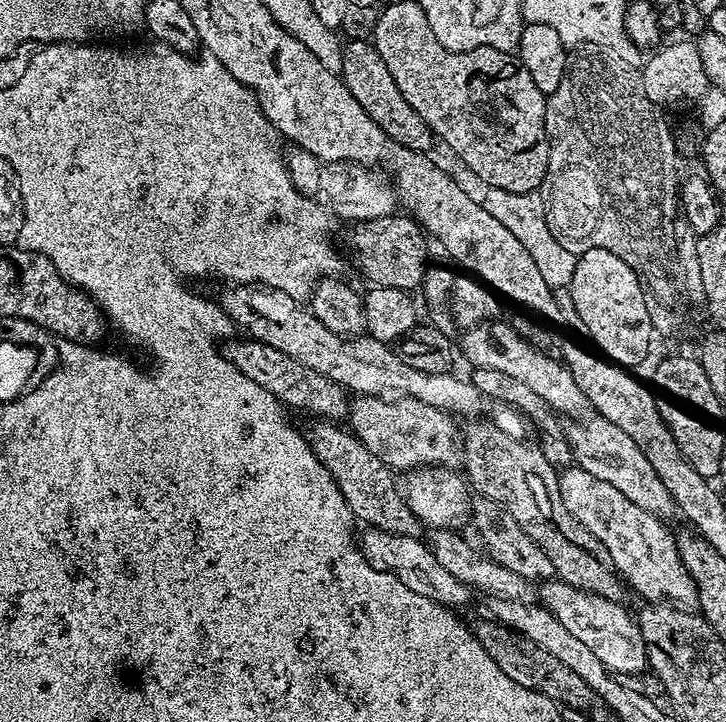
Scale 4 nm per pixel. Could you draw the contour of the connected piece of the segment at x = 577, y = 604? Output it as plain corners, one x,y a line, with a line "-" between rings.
548,578
539,585
539,603
551,612
574,638
586,642
586,646
617,677
627,678
643,673
648,668
648,651
640,633
637,619
623,608
623,603
606,600
593,592
572,588
559,578

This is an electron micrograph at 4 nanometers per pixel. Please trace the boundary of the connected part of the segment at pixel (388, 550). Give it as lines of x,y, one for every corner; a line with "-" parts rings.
365,527
363,531
360,540
358,536
358,551
368,564
373,564
383,572
394,574
394,578
398,578
402,586
410,586
414,594
422,594
422,598
430,598
435,604
453,606
452,604
467,602
469,587
438,563
438,558
434,558
423,539
416,536
399,536
370,527

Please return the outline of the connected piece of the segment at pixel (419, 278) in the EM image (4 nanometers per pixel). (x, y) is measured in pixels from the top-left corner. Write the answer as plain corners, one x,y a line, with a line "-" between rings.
393,214
361,220
349,228
352,228
348,232
348,252
352,255
352,264
369,280
369,285
405,290
419,289
423,285
424,271
430,266
429,241
424,229
411,216

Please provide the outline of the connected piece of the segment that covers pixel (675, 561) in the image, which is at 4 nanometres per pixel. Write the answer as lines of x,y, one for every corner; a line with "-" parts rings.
578,466
569,472
561,471
558,476
560,493
566,510
578,521
585,532
596,540
606,553
613,569
621,581
628,584
648,602
671,602
676,606
692,606
697,603
696,585
690,578
680,552
676,549
677,539
664,529
661,517
643,512
626,494
614,490
610,482
586,474

